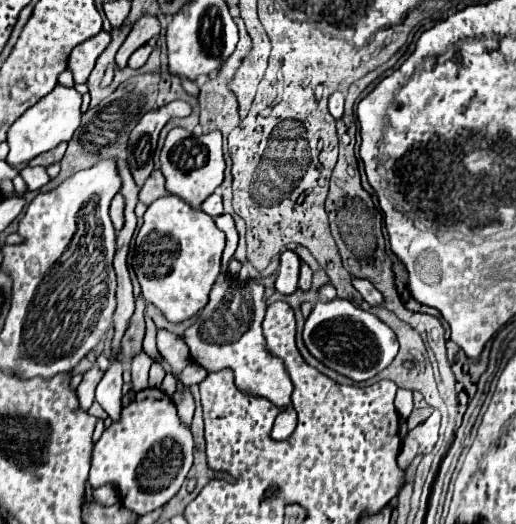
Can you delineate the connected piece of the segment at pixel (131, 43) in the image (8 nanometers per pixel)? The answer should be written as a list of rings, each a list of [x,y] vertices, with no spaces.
[[[142,16],[136,24],[134,24],[134,28],[132,28],[132,32],[128,34],[128,38],[124,40],[124,44],[120,46],[120,50],[118,50],[118,54],[116,54],[116,62],[118,62],[118,66],[120,68],[126,68],[126,62],[128,62],[128,58],[132,56],[132,52],[134,50],[138,50],[140,46],[144,46],[150,38],[154,38],[154,36],[158,36],[160,34],[160,20],[156,18],[156,16]]]

